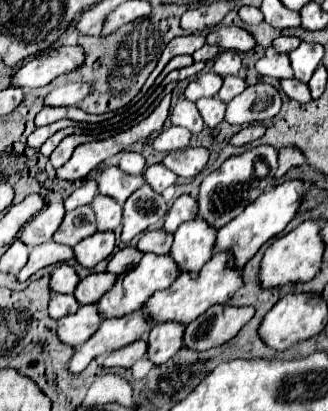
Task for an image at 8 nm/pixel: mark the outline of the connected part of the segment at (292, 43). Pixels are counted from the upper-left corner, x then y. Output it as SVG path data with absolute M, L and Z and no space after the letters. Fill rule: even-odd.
M280 36L280 38L276 38L274 40L274 44L272 44L272 48L276 50L276 52L292 52L296 46L300 44L300 38L294 38L294 36Z

